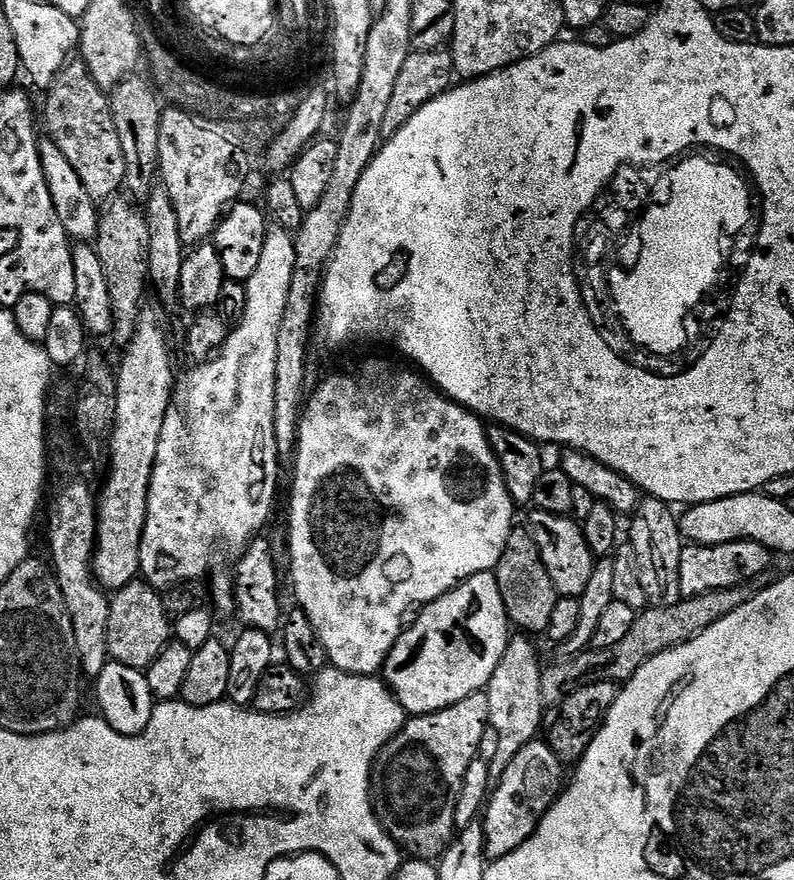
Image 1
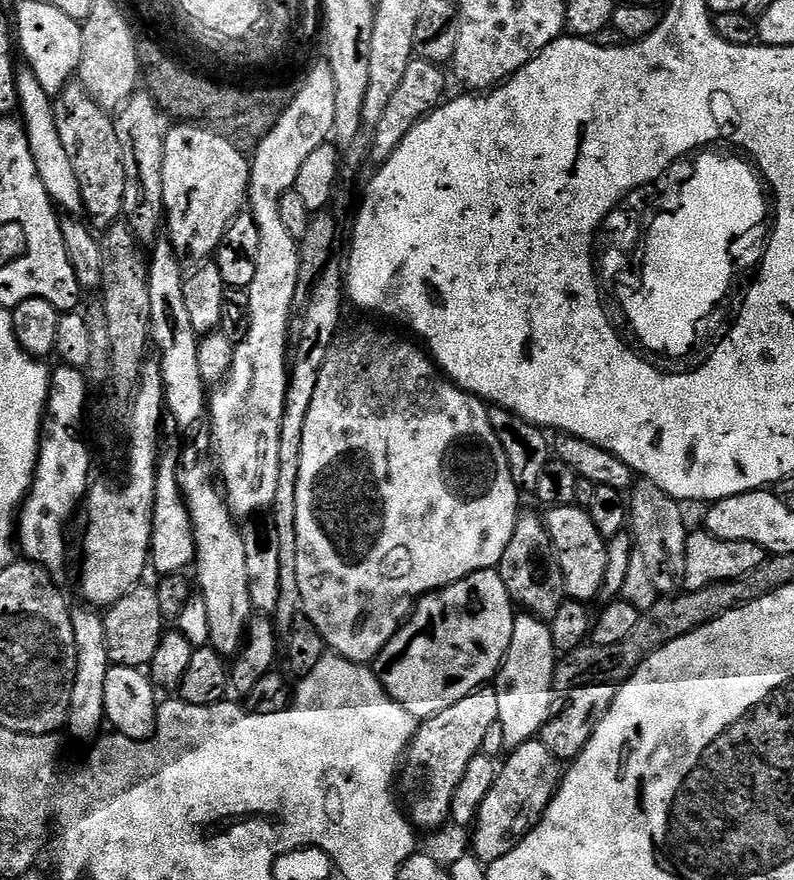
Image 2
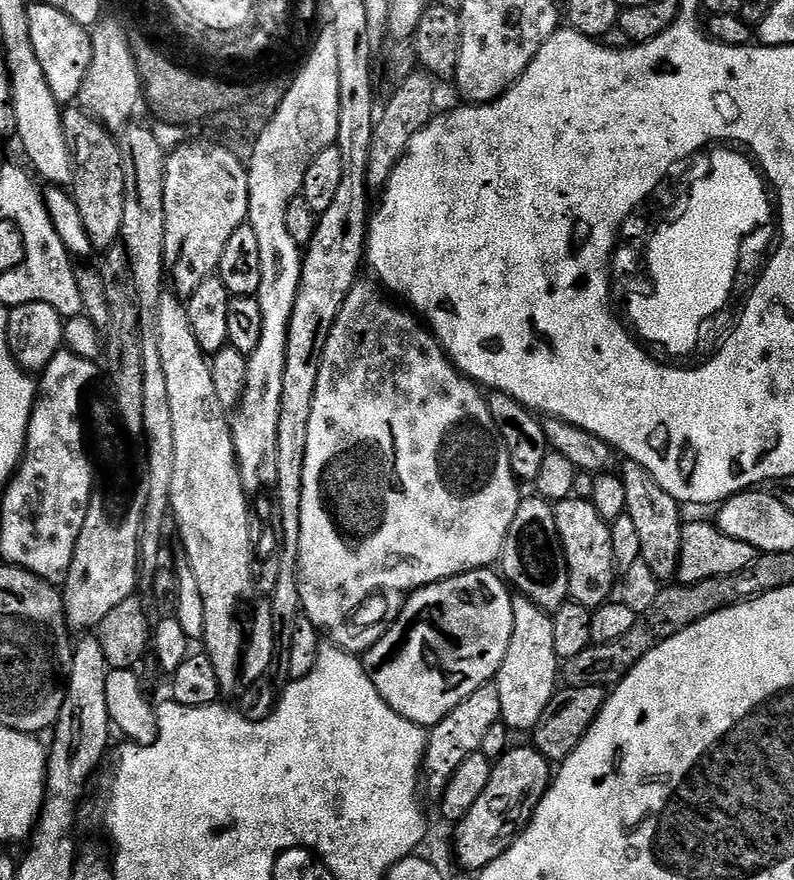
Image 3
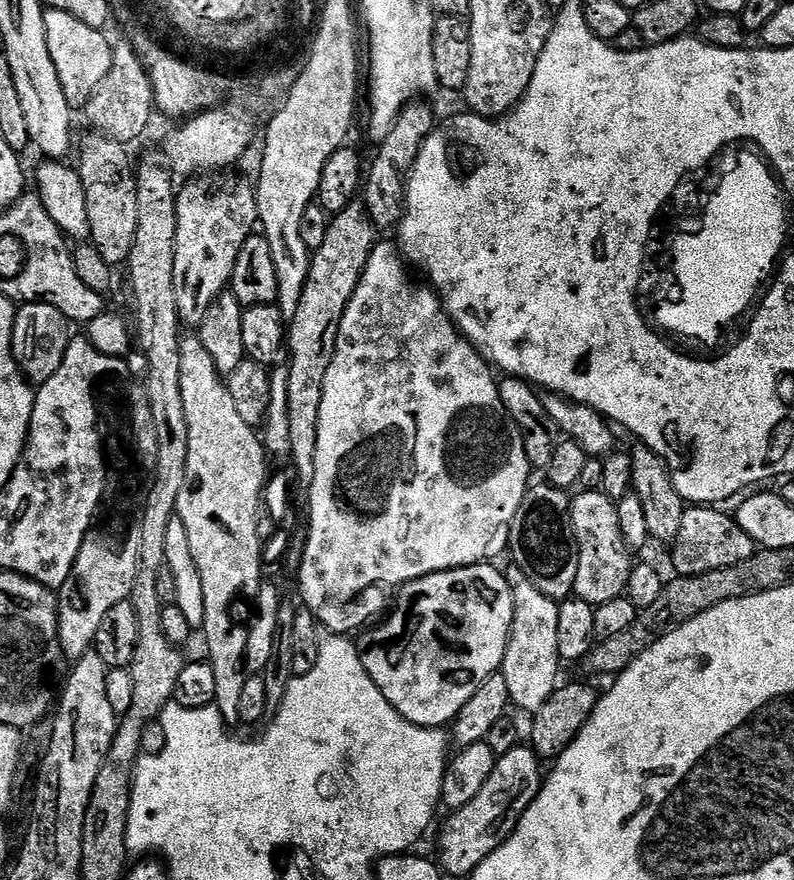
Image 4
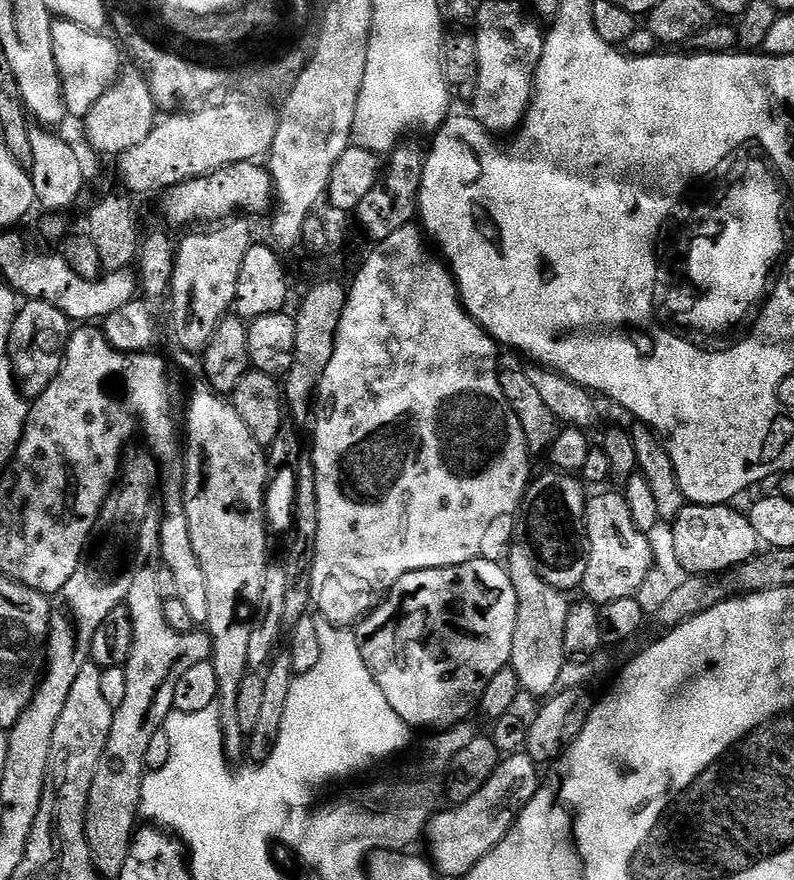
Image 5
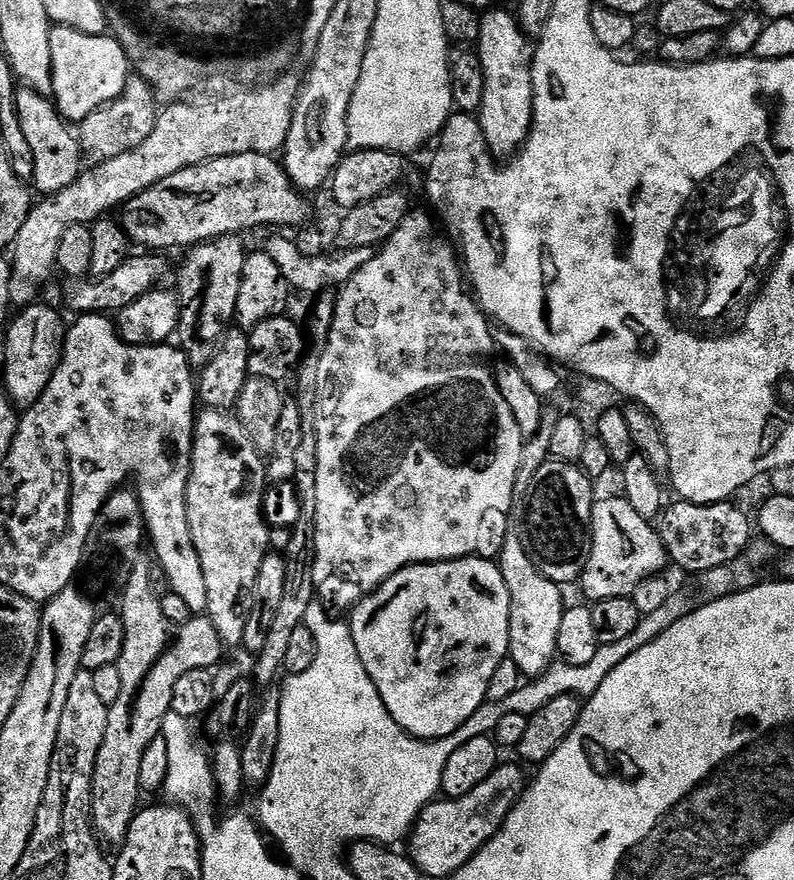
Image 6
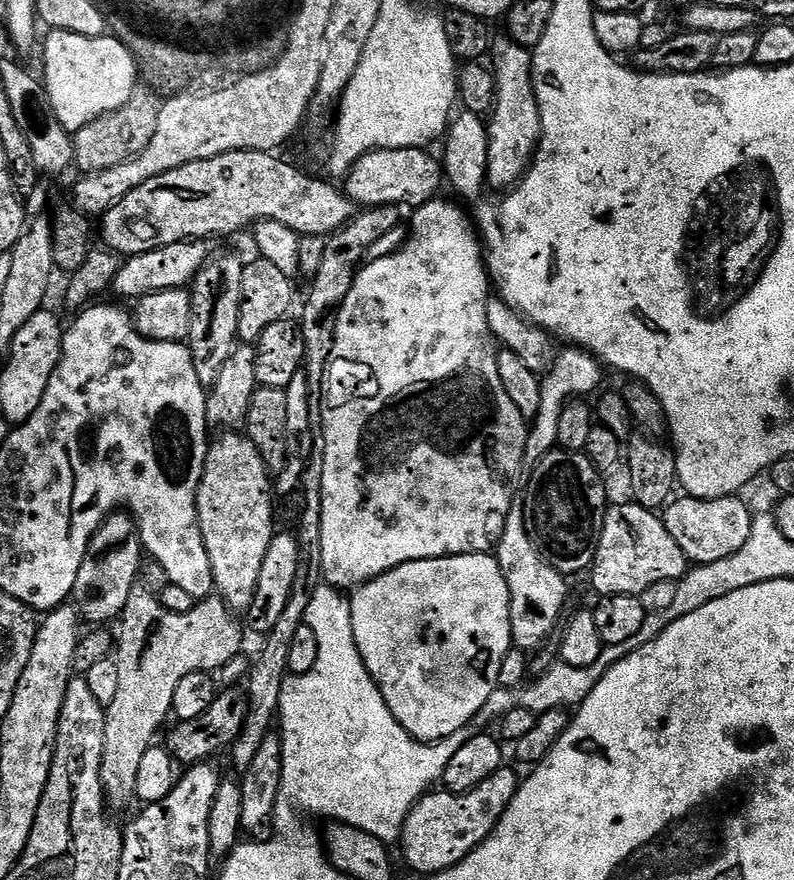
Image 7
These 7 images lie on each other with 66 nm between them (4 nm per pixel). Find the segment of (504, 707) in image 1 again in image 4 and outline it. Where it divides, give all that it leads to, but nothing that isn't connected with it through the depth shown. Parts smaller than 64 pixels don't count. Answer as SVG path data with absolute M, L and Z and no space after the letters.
M515 566L509 569L506 575L512 591L514 614L502 671L506 678L509 701L522 711L534 714L548 701L550 694L556 691L558 681L561 679L559 676L562 661L558 654L558 610L560 605L546 594L542 594L538 586L528 581L528 575L522 569Z

